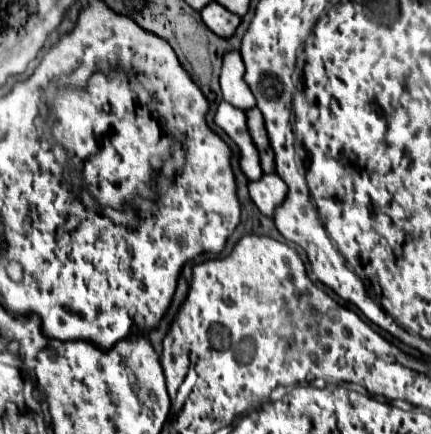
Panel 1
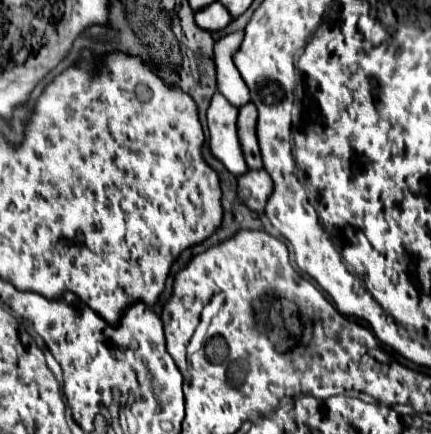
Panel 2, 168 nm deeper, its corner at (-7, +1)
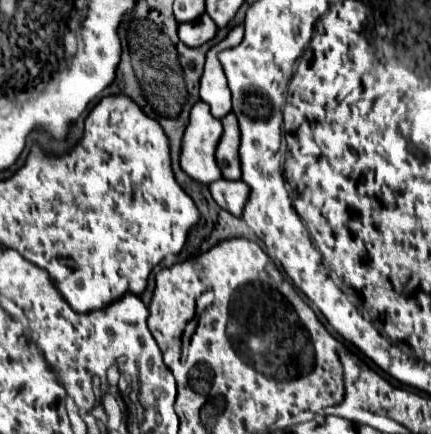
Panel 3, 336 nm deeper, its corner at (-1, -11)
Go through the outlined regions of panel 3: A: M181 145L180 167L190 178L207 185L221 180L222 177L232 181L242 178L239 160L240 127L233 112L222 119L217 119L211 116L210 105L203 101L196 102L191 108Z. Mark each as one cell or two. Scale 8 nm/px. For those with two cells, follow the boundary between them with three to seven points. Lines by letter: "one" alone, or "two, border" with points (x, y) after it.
A: two, border (221, 119), (222, 131), (218, 138), (217, 146), (214, 149), (214, 158), (223, 176)

